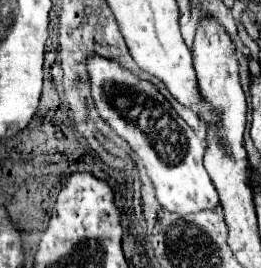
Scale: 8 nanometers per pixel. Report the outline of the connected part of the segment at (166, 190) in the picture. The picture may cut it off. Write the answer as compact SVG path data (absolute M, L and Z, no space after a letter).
M89 55L87 71L91 97L99 117L139 155L159 205L179 215L215 209L219 197L203 167L205 141L173 111L171 103L159 93L159 89L151 81L143 81L131 71L125 71L121 63L109 57Z

